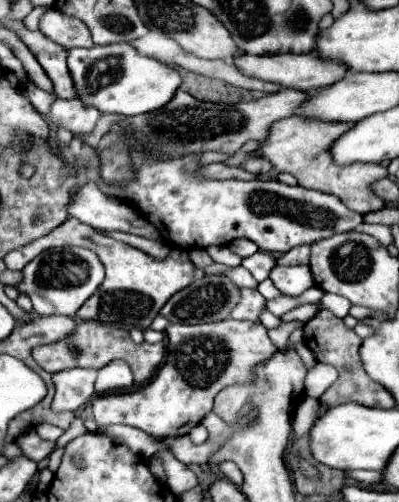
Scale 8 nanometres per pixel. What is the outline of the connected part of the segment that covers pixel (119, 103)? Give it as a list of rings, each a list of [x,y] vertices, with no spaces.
[[[130,44],[72,48],[68,52],[68,70],[74,80],[76,98],[102,114],[136,116],[158,110],[180,86],[180,76],[176,70],[154,58],[138,54]]]

